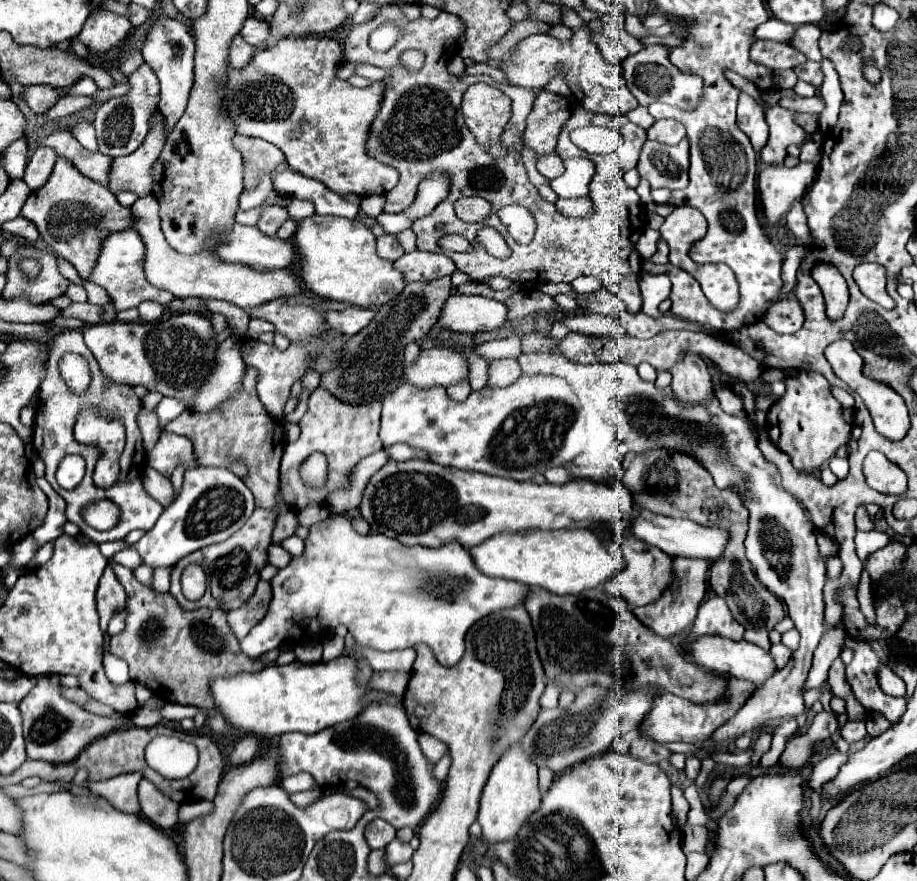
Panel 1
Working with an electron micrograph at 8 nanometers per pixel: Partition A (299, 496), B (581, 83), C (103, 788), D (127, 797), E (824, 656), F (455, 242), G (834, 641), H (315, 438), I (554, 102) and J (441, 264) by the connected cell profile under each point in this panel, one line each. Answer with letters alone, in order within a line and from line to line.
A H
B
C D
E G
F
I
J

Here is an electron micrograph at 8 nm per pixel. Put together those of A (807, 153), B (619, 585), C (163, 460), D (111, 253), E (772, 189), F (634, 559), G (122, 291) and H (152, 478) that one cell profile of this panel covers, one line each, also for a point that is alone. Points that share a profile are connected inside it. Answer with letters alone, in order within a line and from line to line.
A
B F
C
D G
E
H

